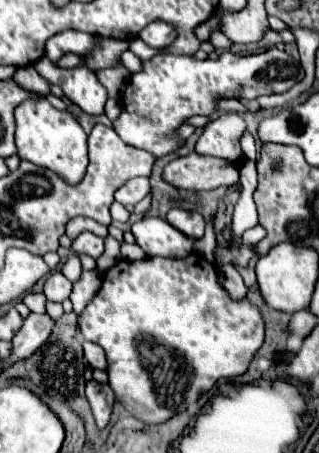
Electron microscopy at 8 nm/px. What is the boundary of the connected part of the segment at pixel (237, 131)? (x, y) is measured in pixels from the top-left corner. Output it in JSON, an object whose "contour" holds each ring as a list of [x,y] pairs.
{"contour":[[[220,114],[216,120],[204,126],[204,132],[196,142],[196,152],[238,162],[242,160],[240,136],[244,130],[246,122],[240,114]]]}

